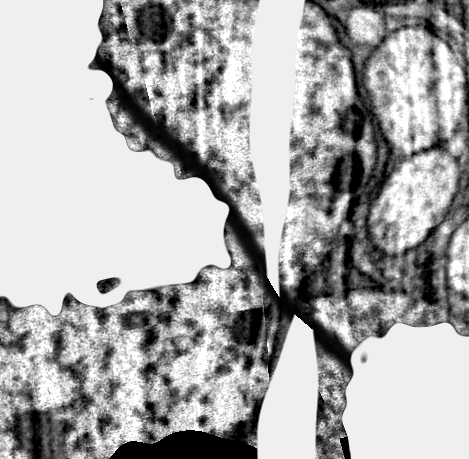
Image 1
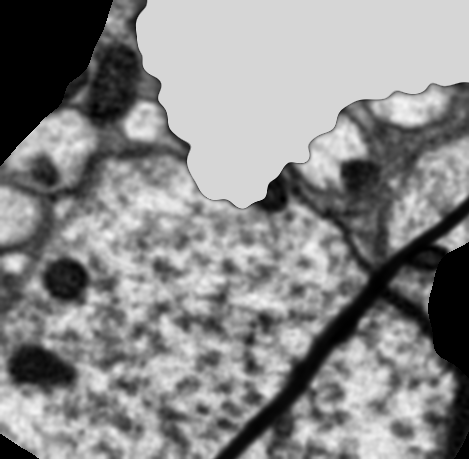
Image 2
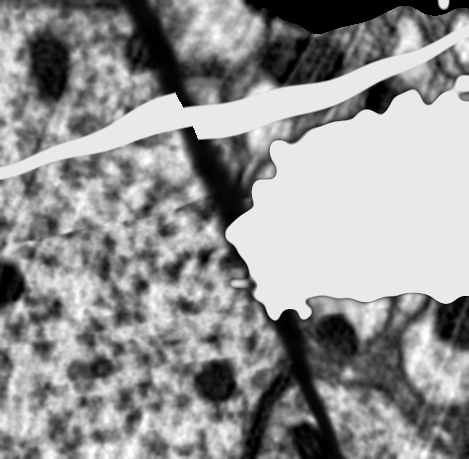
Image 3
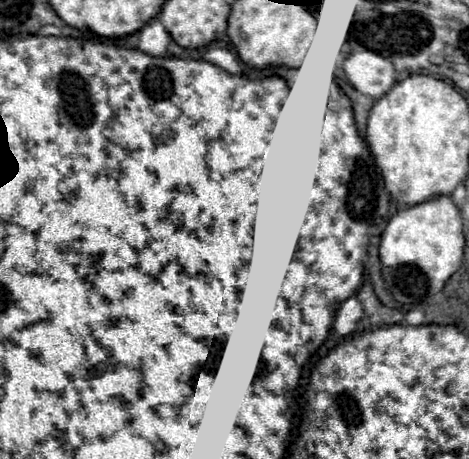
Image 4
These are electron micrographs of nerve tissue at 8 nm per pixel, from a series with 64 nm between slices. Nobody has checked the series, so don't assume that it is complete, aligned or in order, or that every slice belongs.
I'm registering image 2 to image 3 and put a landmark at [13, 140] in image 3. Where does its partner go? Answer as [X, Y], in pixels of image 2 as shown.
[99, 428]

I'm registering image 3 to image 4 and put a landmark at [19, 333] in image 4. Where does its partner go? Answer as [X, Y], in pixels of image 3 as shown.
[26, 326]

